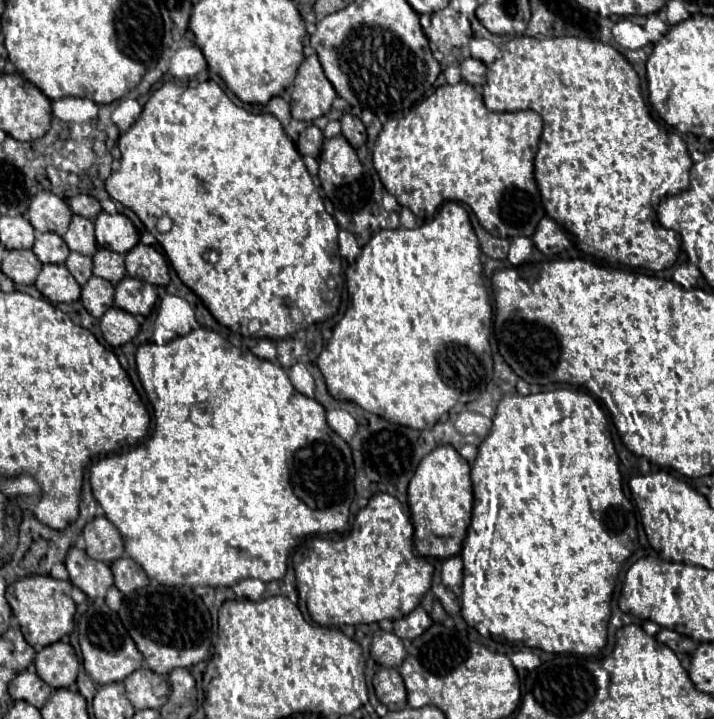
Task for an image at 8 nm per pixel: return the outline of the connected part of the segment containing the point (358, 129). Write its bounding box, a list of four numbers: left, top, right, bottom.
[340,114,366,148]

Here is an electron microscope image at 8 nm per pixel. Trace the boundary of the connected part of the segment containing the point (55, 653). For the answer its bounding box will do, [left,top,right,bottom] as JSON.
[36,642,78,688]

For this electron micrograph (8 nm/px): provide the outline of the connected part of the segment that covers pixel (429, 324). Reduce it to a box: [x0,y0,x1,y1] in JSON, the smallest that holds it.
[318,202,492,430]

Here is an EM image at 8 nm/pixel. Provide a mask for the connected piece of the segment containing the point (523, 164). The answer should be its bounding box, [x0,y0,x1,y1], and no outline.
[374,80,544,238]

